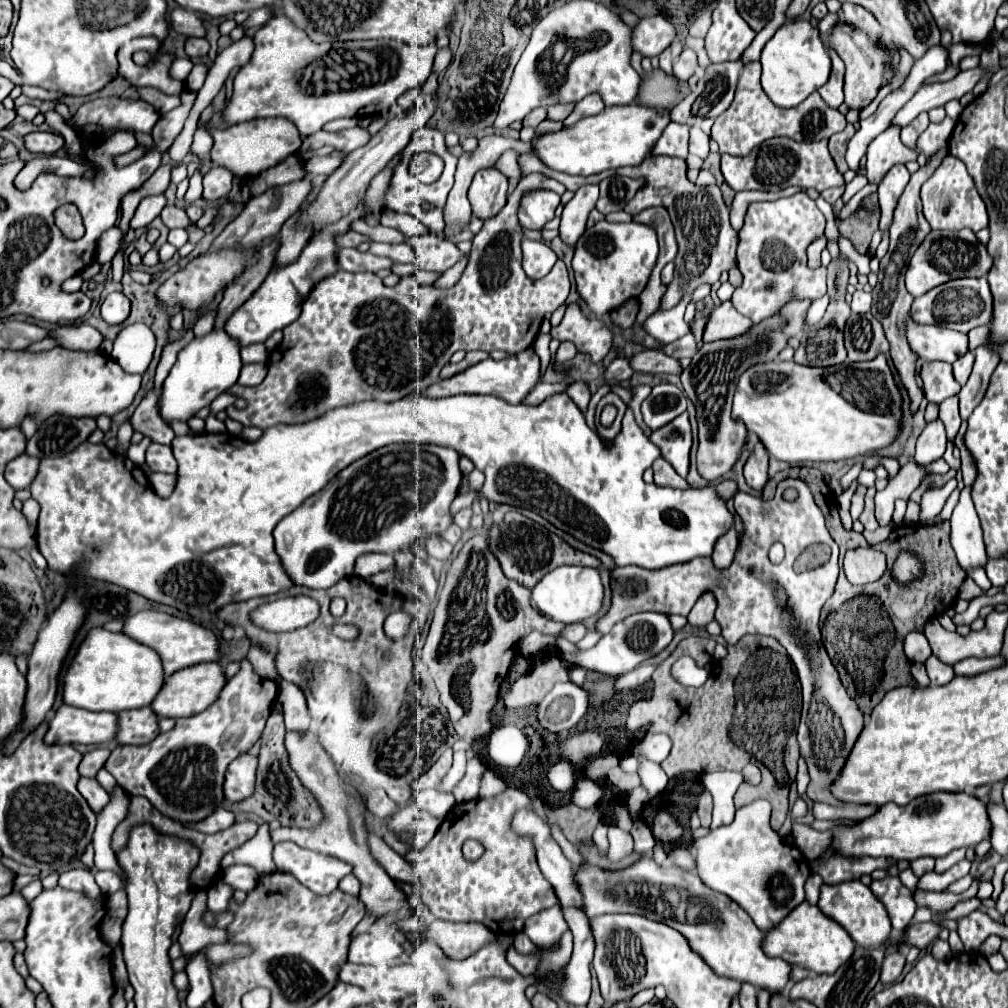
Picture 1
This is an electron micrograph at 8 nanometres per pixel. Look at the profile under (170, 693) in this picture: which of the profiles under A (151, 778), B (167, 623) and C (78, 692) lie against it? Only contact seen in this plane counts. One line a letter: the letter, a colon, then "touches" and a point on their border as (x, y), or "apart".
A: touches (207, 707)
B: touches (191, 666)
C: touches (159, 691)

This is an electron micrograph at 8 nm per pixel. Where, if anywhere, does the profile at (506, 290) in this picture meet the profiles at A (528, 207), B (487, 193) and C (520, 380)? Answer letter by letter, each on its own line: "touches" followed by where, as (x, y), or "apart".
A: touches (527, 191)
B: touches (499, 211)
C: touches (522, 350)

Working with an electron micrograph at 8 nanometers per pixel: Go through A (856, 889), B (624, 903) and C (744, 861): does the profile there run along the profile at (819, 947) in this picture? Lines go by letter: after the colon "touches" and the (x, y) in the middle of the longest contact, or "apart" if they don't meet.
A: touches (838, 923)
B: touches (772, 956)
C: touches (785, 917)

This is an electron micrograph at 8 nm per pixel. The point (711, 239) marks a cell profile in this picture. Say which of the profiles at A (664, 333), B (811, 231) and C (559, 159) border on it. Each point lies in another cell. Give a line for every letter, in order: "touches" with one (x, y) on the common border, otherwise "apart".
A: touches (676, 304)
B: touches (736, 247)
C: touches (635, 165)

